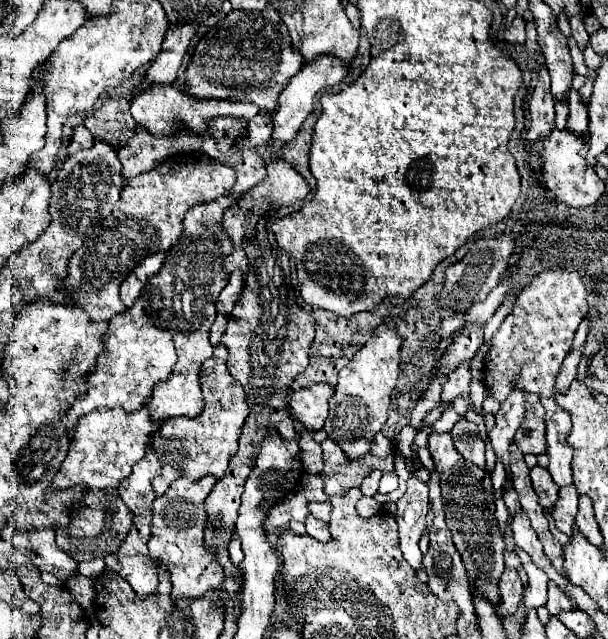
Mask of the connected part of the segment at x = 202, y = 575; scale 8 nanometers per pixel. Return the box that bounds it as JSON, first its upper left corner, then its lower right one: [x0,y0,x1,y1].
[148,478,224,600]

